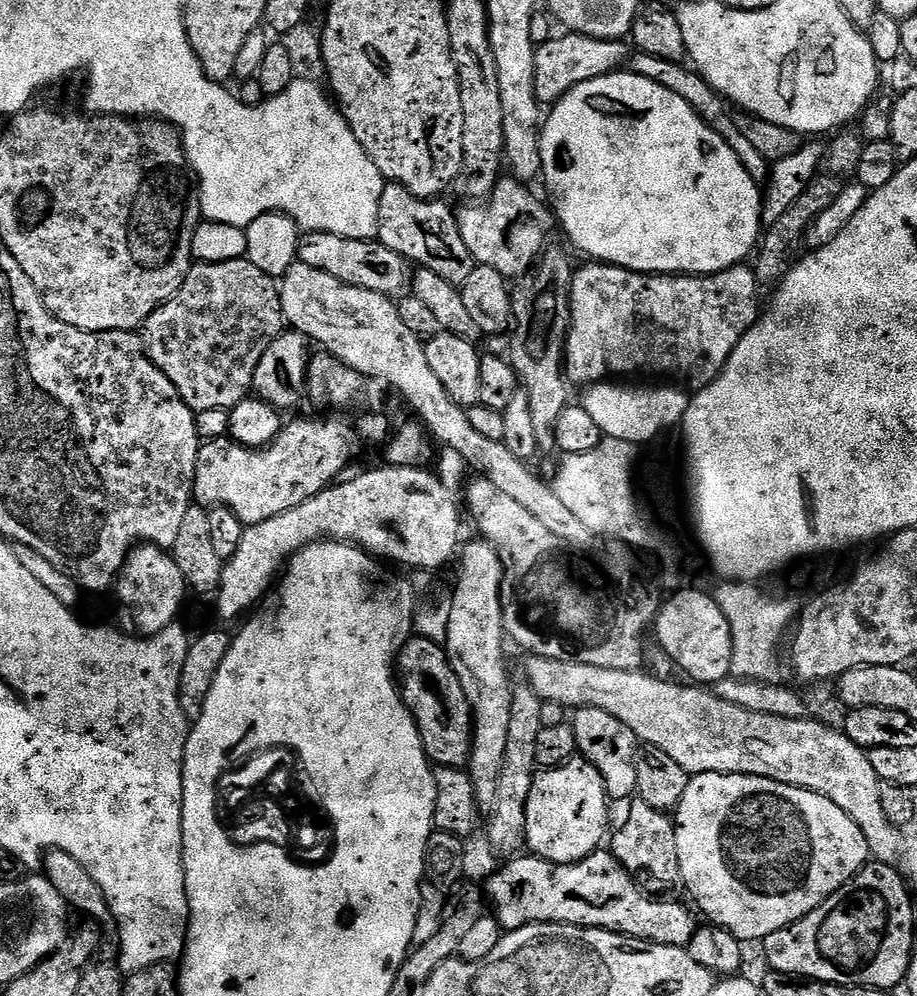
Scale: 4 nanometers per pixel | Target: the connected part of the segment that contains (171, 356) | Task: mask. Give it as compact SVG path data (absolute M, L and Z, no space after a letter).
M248 259L193 263L178 294L144 323L142 339L148 361L178 390L193 412L231 409L250 394L262 354L285 331L277 281Z

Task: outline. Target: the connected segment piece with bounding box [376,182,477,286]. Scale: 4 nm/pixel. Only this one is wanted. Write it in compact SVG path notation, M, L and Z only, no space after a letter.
M385 183L378 202L376 235L381 244L394 250L394 254L403 256L413 265L434 270L434 274L446 278L446 282L459 286L470 278L470 270L474 270L477 263L470 250L466 250L466 242L462 242L456 212L448 209L444 202L440 198L423 200L400 184Z

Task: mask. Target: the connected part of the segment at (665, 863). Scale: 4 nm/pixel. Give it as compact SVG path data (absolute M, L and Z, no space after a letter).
M639 798L631 801L632 809L620 829L610 836L610 851L618 863L623 864L629 872L644 875L643 883L657 884L660 888L672 888L681 883L678 866L678 838L673 817L666 812L654 810L654 806L646 806Z

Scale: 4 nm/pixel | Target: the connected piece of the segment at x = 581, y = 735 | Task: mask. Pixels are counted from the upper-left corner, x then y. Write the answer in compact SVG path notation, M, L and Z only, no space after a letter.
M597 708L575 709L570 723L576 739L576 751L583 759L595 766L598 774L602 774L602 782L608 791L609 801L631 801L636 796L638 786L638 770L636 769L636 749L638 741L630 726L622 726L614 714L606 714L606 710Z

